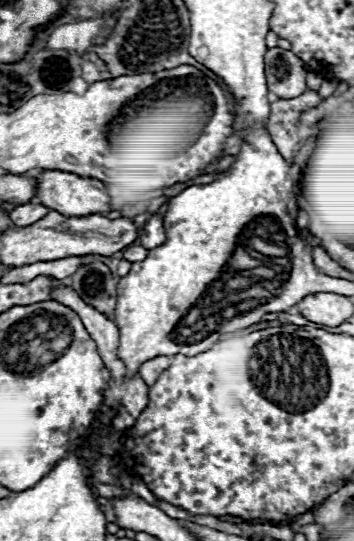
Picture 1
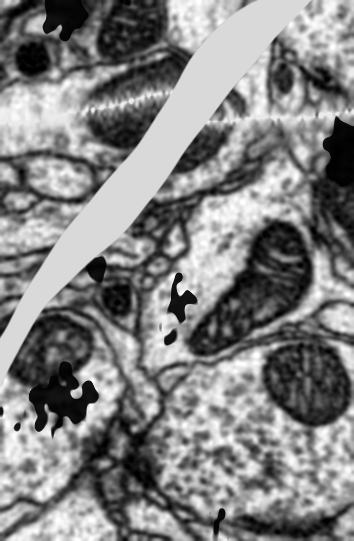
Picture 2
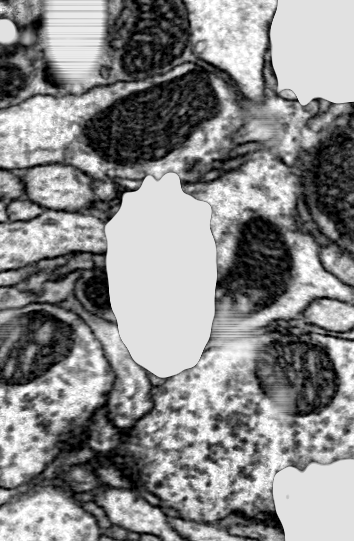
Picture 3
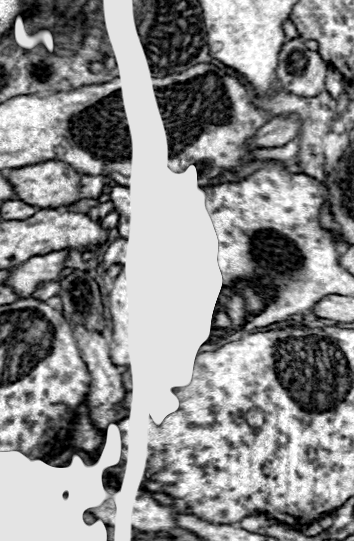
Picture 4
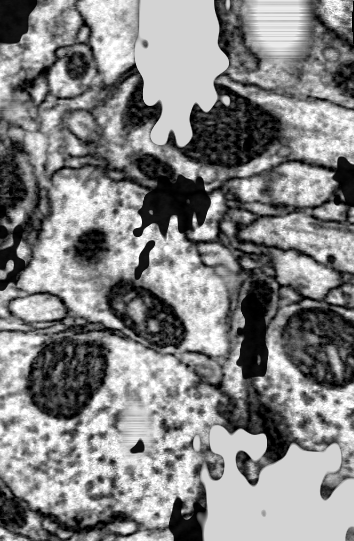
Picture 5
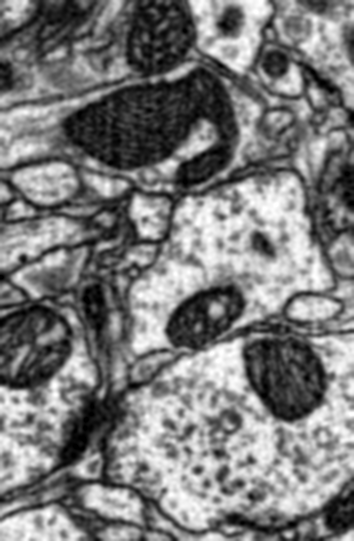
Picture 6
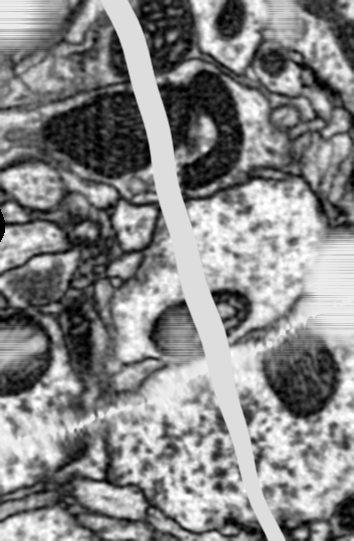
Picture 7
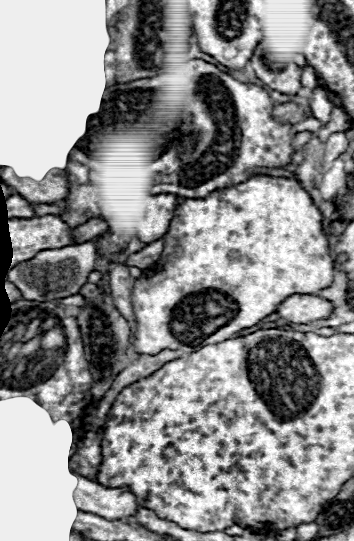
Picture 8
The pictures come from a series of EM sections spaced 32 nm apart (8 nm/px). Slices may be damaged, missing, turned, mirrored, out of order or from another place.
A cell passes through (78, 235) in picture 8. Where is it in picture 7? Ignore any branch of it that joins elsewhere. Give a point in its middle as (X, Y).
(84, 232)

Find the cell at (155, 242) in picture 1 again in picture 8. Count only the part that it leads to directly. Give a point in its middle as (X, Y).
(151, 214)

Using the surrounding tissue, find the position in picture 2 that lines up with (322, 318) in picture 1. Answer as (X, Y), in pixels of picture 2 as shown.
(342, 328)

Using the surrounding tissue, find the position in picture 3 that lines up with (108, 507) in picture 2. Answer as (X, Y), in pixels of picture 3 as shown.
(87, 499)

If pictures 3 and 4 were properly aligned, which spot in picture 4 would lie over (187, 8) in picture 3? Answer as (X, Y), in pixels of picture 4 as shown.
(203, 10)

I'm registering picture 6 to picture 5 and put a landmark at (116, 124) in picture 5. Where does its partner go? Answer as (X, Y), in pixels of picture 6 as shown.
(237, 124)

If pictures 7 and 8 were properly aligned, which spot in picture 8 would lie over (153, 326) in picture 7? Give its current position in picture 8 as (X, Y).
(170, 317)

